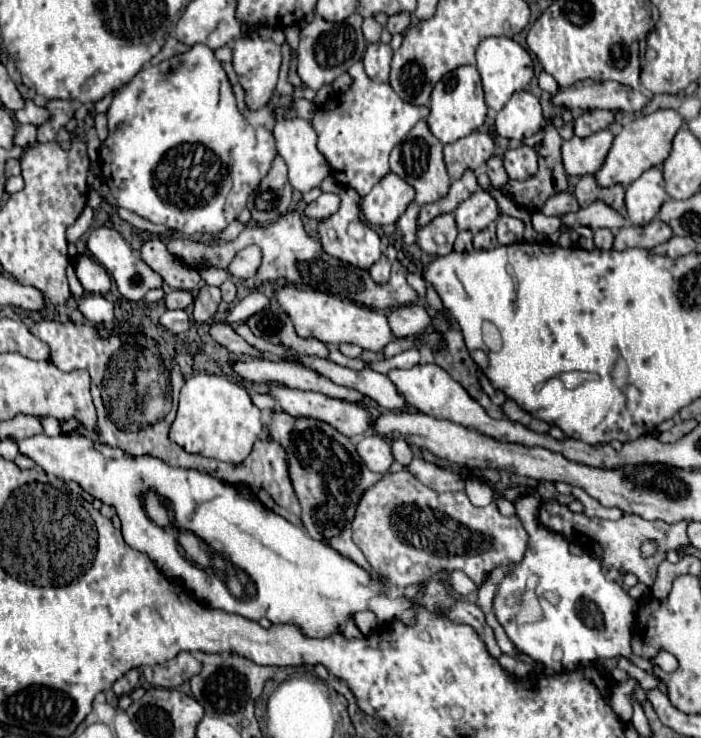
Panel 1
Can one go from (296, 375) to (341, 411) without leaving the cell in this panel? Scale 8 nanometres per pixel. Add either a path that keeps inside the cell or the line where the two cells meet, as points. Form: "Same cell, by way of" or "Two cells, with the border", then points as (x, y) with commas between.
Two cells, with the border (266, 387), (269, 384), (282, 384), (292, 389), (320, 392), (325, 394), (325, 396), (329, 396), (329, 398), (338, 398), (353, 404), (363, 404)

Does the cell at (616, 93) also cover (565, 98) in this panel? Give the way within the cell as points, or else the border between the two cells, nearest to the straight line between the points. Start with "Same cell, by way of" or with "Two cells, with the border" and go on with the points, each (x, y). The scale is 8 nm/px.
Same cell, by way of (592, 101)

